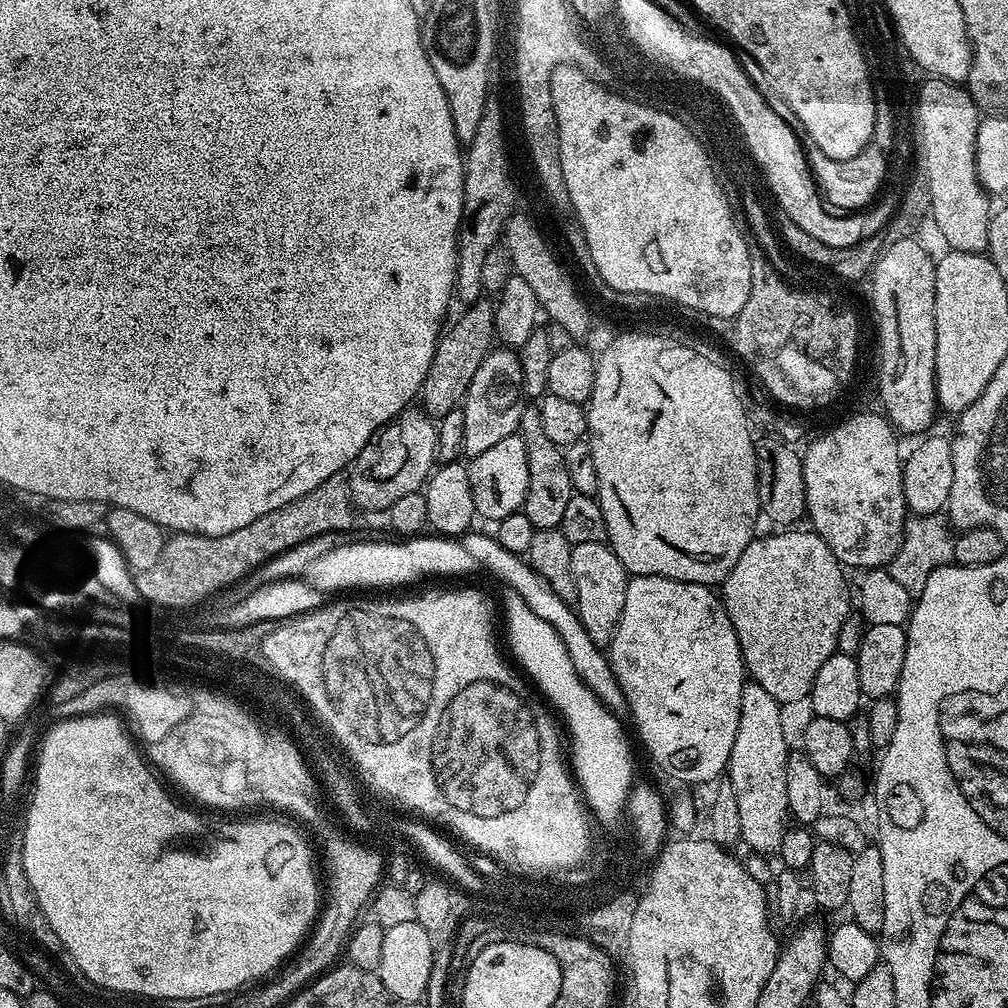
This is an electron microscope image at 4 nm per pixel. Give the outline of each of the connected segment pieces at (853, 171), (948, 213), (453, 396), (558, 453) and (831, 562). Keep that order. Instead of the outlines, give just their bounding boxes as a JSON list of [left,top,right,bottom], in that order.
[[767,94,886,214],[915,78,990,253],[418,298,496,418],[518,406,574,529],[722,530,854,706]]

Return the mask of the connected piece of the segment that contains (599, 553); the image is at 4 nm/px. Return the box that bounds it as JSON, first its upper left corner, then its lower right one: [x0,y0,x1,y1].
[570,542,630,649]

